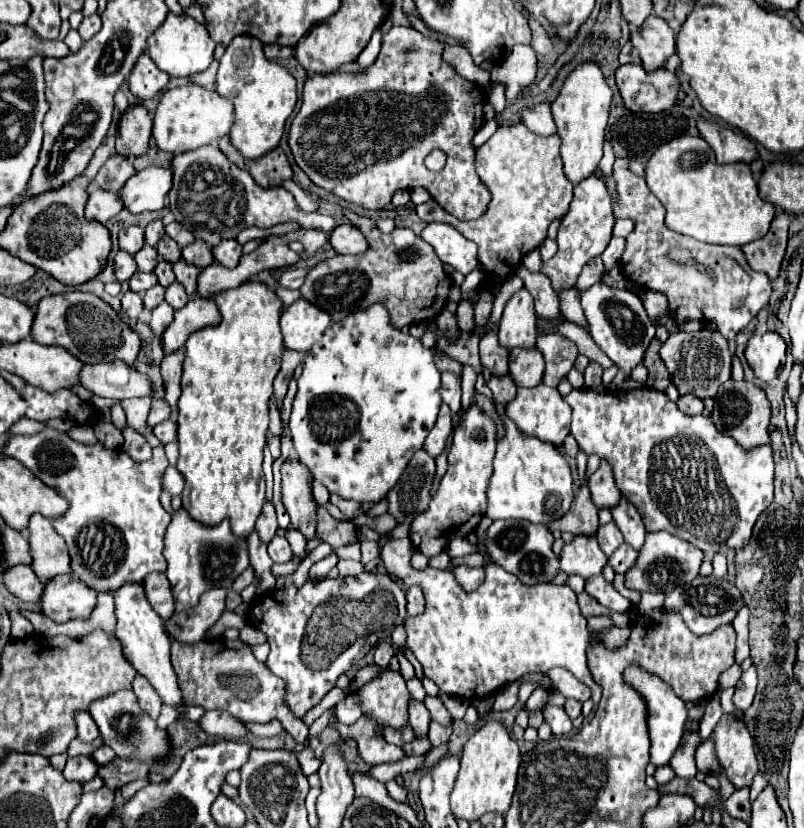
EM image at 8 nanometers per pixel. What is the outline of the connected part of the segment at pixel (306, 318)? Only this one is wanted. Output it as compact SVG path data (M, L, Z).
M298 299L292 307L286 307L280 317L284 349L308 351L312 343L322 337L328 325L330 315L326 315L326 311L306 299Z

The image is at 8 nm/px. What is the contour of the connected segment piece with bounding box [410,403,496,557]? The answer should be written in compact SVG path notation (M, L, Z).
M474 403L470 411L460 419L452 449L448 453L448 471L444 473L436 495L424 515L418 515L410 525L410 541L426 557L438 557L444 553L452 537L466 539L486 515L486 487L490 485L492 459L496 451L496 423L486 417Z

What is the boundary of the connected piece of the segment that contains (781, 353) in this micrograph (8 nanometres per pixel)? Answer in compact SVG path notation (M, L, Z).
M754 333L746 347L746 361L754 375L762 381L772 381L786 361L786 343L778 333Z

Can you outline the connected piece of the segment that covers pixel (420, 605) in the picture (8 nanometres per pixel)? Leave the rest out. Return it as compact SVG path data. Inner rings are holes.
M412 585L408 591L406 591L406 597L408 597L408 605L406 605L406 609L408 609L408 615L420 615L426 607L426 599L424 599L424 595L422 595L422 589L418 587L418 585Z

